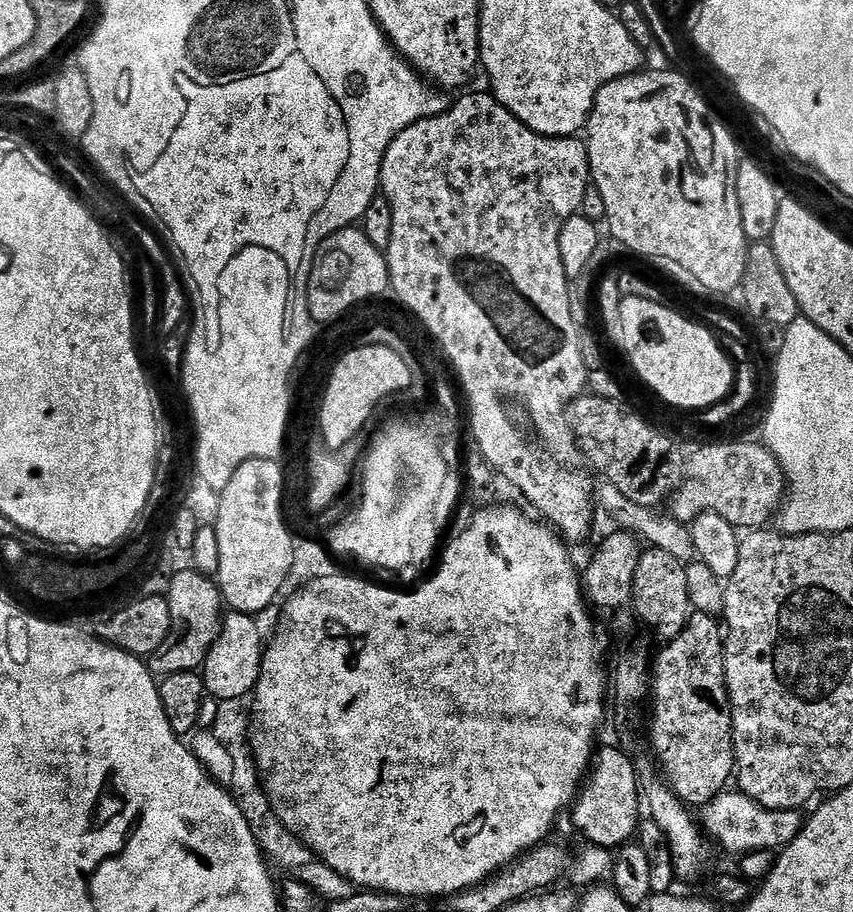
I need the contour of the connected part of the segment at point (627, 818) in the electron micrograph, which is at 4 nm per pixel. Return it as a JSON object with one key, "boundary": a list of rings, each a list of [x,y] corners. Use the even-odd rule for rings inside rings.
{"boundary":[[[606,746],[595,753],[589,776],[570,810],[572,822],[584,834],[586,842],[609,850],[618,850],[635,837],[640,808],[642,812],[635,761],[623,749],[616,748]]]}

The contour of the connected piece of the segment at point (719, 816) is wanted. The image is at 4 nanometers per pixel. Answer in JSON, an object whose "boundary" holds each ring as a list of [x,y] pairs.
{"boundary":[[[723,792],[712,801],[701,807],[698,820],[702,831],[709,841],[715,840],[728,852],[746,854],[762,850],[782,850],[799,834],[804,821],[799,809],[784,809],[770,811],[768,808],[754,802],[744,793]]]}

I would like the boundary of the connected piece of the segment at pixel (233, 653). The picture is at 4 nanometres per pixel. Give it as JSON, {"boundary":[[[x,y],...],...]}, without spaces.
{"boundary":[[[229,611],[223,617],[220,633],[212,643],[212,649],[204,660],[202,675],[204,686],[209,697],[216,696],[217,701],[247,697],[255,689],[260,677],[260,663],[264,660],[265,641],[260,641],[260,628],[255,624],[253,617],[247,612]]]}

